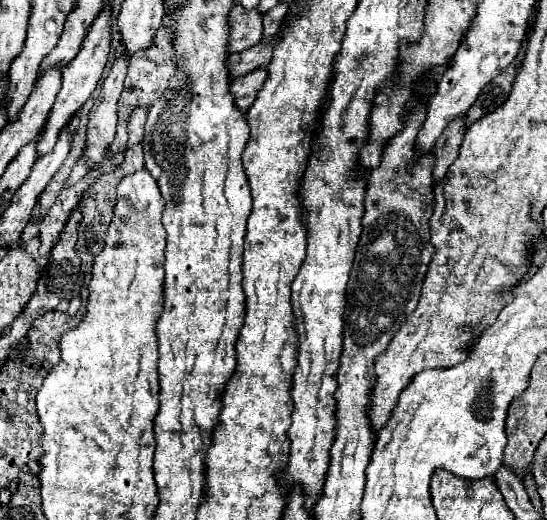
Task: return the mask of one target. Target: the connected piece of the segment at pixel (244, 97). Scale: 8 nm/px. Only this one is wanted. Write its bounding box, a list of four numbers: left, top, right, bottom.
[230,68,268,112]

